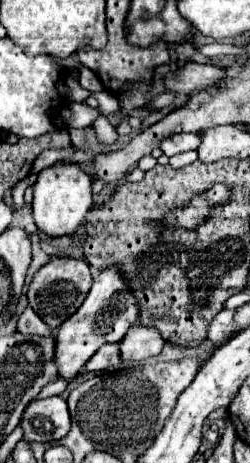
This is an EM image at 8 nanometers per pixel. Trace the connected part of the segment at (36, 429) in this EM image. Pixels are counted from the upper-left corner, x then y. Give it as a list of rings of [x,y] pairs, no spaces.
[[[60,396],[32,400],[20,420],[26,440],[58,442],[70,430],[70,414],[66,400]]]

